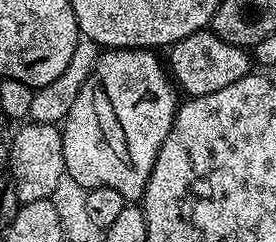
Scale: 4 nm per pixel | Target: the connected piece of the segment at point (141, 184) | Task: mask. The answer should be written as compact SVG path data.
M138 45L119 47L122 47L119 51L106 49L99 54L98 64L76 93L76 101L72 101L72 109L68 109L61 124L64 165L69 182L71 179L79 183L82 189L107 187L116 189L116 193L128 201L138 201L151 186L156 157L160 153L160 145L164 145L164 137L168 137L172 129L180 99L163 60L161 63L152 52L141 51Z

